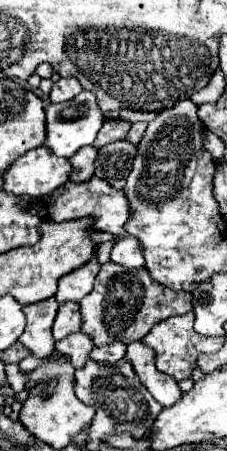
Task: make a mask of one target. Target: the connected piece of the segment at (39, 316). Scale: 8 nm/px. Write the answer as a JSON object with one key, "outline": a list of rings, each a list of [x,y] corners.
{"outline":[[[55,298],[23,306],[23,312],[27,316],[27,326],[25,332],[19,336],[19,342],[25,344],[37,358],[47,358],[55,350],[51,324],[55,320],[57,306],[59,304],[55,302]]]}

